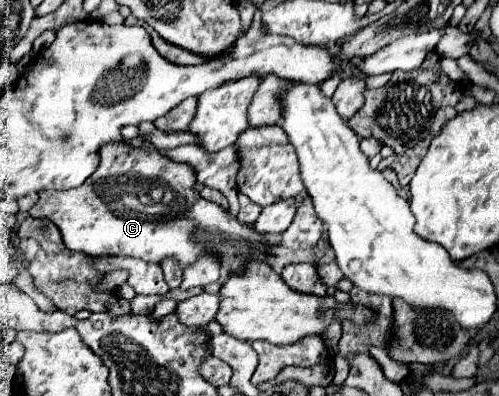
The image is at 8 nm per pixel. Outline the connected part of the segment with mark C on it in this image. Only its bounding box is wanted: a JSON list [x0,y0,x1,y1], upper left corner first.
[27,141,269,273]

